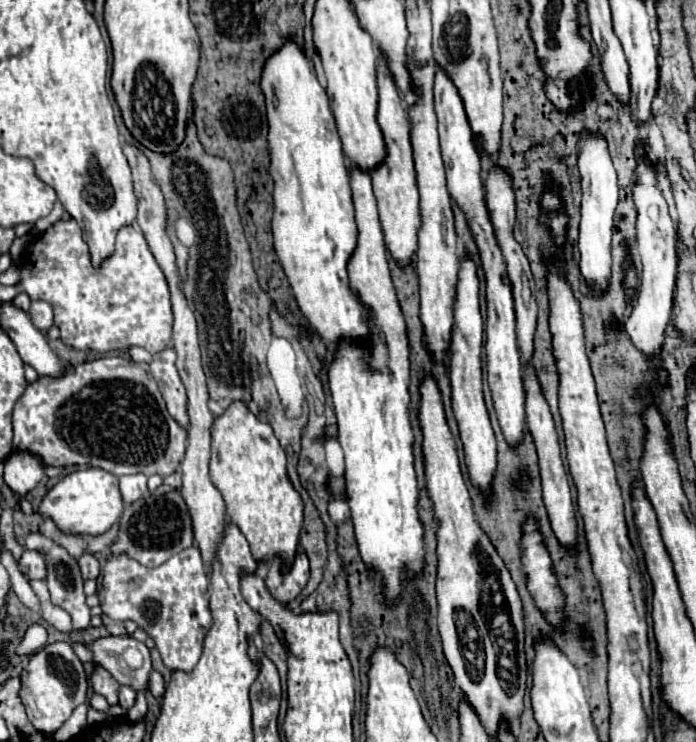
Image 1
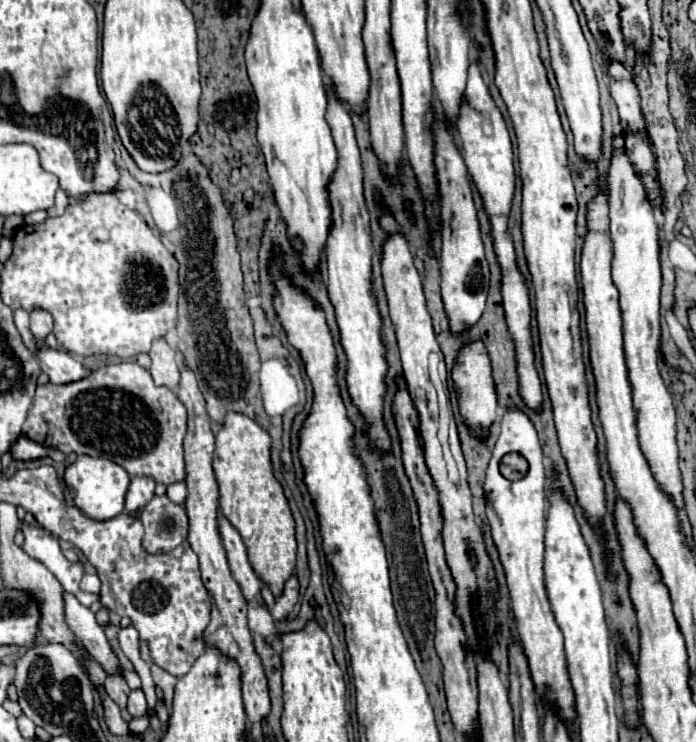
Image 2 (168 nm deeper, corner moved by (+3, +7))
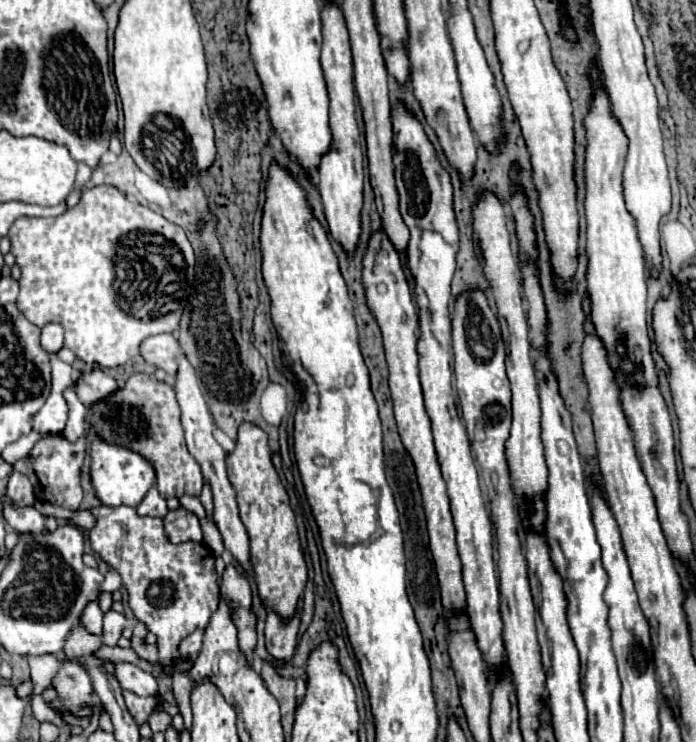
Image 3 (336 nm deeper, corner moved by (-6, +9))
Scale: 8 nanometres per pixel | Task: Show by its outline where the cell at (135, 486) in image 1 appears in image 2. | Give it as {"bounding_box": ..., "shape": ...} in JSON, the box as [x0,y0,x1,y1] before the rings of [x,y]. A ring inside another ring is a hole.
{"bounding_box":[125,477,155,511],"shape":[[[131,477],[125,497],[125,509],[127,511],[143,509],[153,499],[155,495],[153,489],[155,489],[155,481],[151,477]]]}

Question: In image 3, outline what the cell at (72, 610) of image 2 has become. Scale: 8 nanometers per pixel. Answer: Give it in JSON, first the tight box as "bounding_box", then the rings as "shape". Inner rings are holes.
{"bounding_box":[116,663,158,697],"shape":[[[116,663],[116,677],[122,689],[128,689],[142,697],[158,697],[158,681],[130,663]]]}

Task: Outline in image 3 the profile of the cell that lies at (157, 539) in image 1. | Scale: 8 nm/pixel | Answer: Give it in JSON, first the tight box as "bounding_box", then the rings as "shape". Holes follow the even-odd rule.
{"bounding_box":[164,507,202,543],"shape":[[[182,507],[178,511],[170,511],[168,517],[164,517],[164,527],[172,543],[202,541],[202,529],[200,529],[198,517],[184,511]]]}

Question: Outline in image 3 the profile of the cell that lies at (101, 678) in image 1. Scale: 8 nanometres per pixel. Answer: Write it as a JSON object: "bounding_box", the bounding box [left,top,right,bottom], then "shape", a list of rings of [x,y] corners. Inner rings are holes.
{"bounding_box":[124,691,156,725],"shape":[[[124,691],[124,701],[126,701],[130,715],[134,717],[134,721],[138,725],[148,721],[148,717],[156,705],[156,701],[152,701],[152,697],[136,697],[134,693],[128,693],[128,691]]]}

